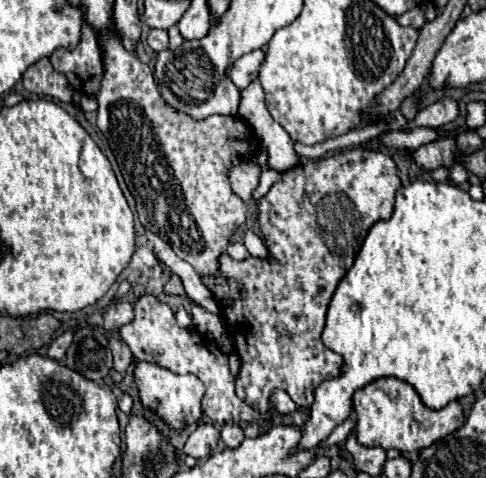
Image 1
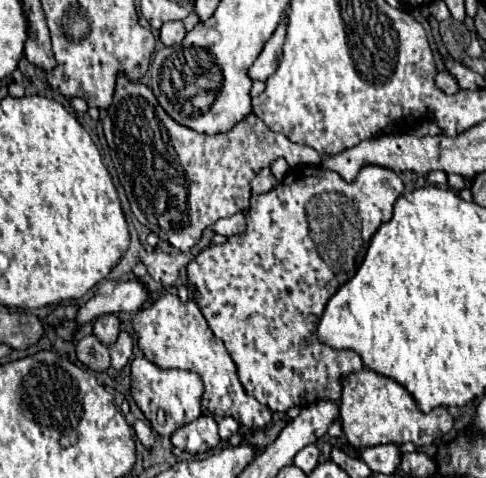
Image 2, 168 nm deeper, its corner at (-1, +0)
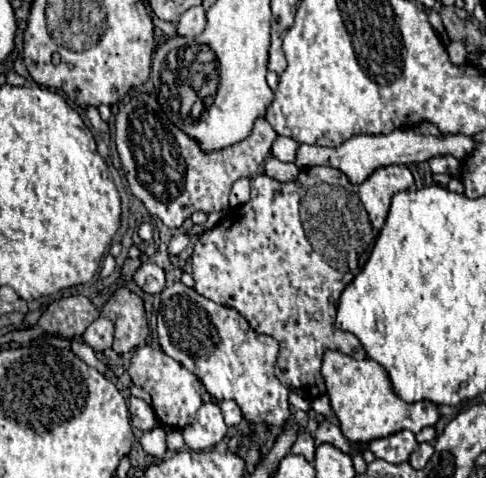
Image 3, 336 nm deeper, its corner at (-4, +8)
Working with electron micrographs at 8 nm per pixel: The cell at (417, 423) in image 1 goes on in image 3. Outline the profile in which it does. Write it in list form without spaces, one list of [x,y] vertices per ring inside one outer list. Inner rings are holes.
[[[327,350],[323,356],[321,374],[327,384],[327,394],[331,398],[331,408],[339,418],[341,432],[351,442],[371,442],[377,438],[391,436],[399,430],[421,432],[427,426],[435,426],[439,420],[439,410],[433,402],[407,404],[397,394],[385,372],[385,368],[375,360],[355,360],[347,354]]]

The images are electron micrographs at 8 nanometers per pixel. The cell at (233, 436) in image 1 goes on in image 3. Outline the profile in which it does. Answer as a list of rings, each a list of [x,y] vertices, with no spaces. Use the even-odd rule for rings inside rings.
[[[223,400],[219,406],[223,410],[223,416],[225,416],[225,424],[227,426],[235,426],[235,424],[239,424],[243,420],[241,410],[239,410],[239,406],[233,400]]]

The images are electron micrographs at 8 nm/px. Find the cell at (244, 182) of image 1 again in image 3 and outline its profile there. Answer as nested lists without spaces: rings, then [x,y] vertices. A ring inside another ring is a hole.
[[[271,156],[267,162],[265,162],[265,174],[273,180],[279,180],[279,182],[289,182],[289,180],[295,180],[295,176],[299,174],[299,168],[295,164],[283,164],[279,160],[275,160],[275,156]]]

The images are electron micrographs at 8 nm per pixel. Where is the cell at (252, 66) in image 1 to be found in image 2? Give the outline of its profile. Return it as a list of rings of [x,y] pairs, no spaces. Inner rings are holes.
[[[284,14],[282,16],[282,22],[280,22],[280,26],[276,28],[276,32],[272,34],[272,38],[266,42],[266,46],[264,46],[264,50],[260,52],[260,56],[256,58],[256,62],[252,64],[252,68],[250,68],[250,78],[252,80],[268,80],[274,72],[276,72],[276,68],[280,66],[280,56],[282,56],[282,44],[284,44],[284,36],[286,36],[286,20],[288,16]]]

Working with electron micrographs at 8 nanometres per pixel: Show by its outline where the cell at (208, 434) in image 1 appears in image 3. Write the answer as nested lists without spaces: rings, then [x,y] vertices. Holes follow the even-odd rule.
[[[213,402],[203,404],[197,412],[195,422],[185,426],[181,434],[191,450],[207,450],[217,446],[227,434],[227,424],[223,422],[221,408]]]

